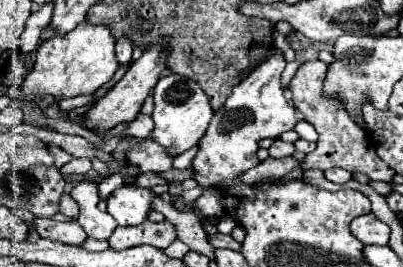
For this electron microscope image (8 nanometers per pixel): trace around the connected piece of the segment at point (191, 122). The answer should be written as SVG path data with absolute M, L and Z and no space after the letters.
M169 73L169 75L163 75L159 79L159 83L155 85L153 99L155 99L155 109L153 109L151 117L155 121L155 129L153 129L151 137L157 143L165 145L169 149L169 153L173 153L173 155L179 155L185 149L191 149L193 145L197 145L213 117L213 109L209 105L207 95L203 93L203 89L189 77Z

